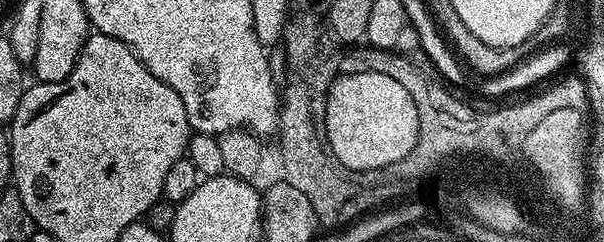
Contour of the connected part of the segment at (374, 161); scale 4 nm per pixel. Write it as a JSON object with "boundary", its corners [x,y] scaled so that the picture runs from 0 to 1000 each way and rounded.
{"boundary":[[[596,298],[594,306],[568,306],[555,318],[545,343],[543,368],[536,388],[536,467],[540,475],[540,599],[553,632],[556,661],[563,661],[563,678],[570,678],[584,702],[604,702],[608,711],[632,702],[642,678],[661,669],[666,649],[675,645],[684,624],[685,599],[690,587],[690,455],[682,401],[675,397],[675,364],[669,364],[669,347],[656,347],[656,331],[649,331],[649,314],[629,314],[629,298]]]}

